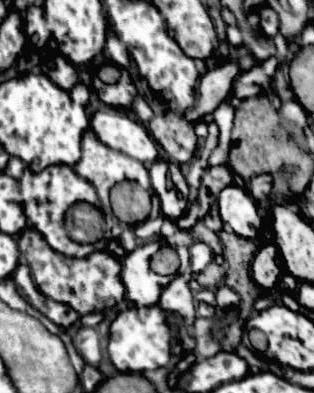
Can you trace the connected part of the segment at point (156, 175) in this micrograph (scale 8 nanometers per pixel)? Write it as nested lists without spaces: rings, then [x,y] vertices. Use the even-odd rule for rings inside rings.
[[[157,160],[149,168],[151,186],[161,200],[161,212],[175,222],[187,208],[187,182],[179,170],[179,166],[171,160]]]

